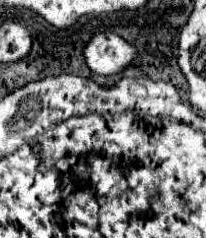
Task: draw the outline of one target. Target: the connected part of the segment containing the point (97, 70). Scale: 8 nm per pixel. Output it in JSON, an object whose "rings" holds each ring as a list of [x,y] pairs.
{"rings":[[[97,34],[85,48],[85,60],[93,74],[113,76],[137,58],[137,50],[117,34]]]}

